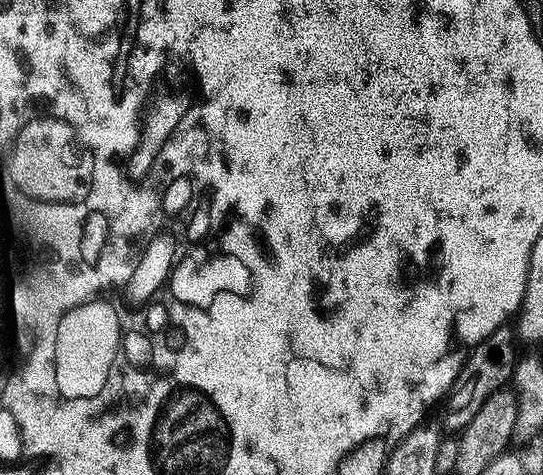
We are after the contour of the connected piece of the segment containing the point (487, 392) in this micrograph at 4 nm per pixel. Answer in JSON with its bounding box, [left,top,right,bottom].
[445,325,520,432]

